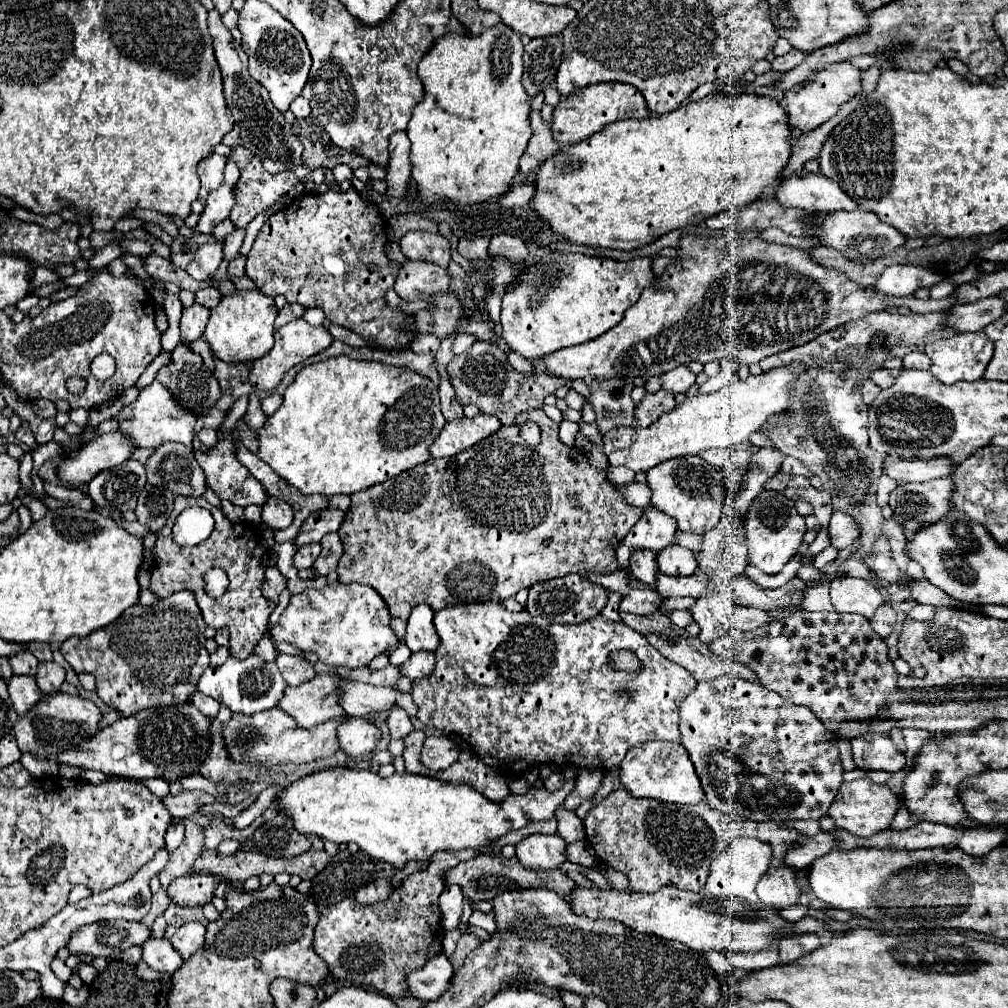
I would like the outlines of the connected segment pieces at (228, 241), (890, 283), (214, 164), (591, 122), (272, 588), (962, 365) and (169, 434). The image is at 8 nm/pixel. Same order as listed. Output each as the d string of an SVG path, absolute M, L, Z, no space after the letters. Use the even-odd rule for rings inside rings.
M236 228L224 239L224 253L226 253L226 259L229 261L232 261L238 255L239 249L241 248L246 236L246 233L243 232L244 230ZM239 231L242 233L239 233Z
M892 265L884 269L874 289L878 289L878 293L906 297L906 295L914 295L914 291L920 287L932 287L940 281L942 277L930 269L914 267L914 265Z
M210 153L208 157L204 157L198 165L198 177L202 181L202 189L200 189L200 197L198 201L204 203L208 193L218 189L218 185L222 185L224 179L224 165L226 165L226 157L224 155L216 155Z
M596 83L596 85L588 85L572 93L570 97L562 99L558 107L554 109L554 123L550 129L554 133L554 141L562 149L566 149L570 145L576 145L592 137L608 123L622 121L622 119L646 119L648 115L650 111L648 111L646 99L636 87L626 85L626 83Z
M268 567L266 569L266 581L262 585L264 589L264 597L270 601L278 601L280 593L286 589L286 577L278 571L278 567Z
M982 331L964 333L964 335L960 333L956 337L938 339L938 341L932 341L930 345L926 345L926 353L932 359L930 373L946 385L952 385L956 381L978 381L982 377L982 373L986 371L986 365L990 363L992 351L994 351L994 345Z
M154 381L152 385L144 387L138 395L138 399L130 405L126 405L120 413L120 431L128 433L132 437L132 443L136 447L160 447L166 441L176 441L192 449L192 439L194 439L194 427L196 421L200 419L198 413L188 413L188 409L182 409L178 401L174 401L172 393L160 383Z

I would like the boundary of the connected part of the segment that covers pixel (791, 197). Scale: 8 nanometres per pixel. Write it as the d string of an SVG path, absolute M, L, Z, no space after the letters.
M802 171L794 175L780 187L776 187L774 197L784 207L802 209L808 213L832 213L858 209L858 203L848 197L834 181L826 179L822 173Z

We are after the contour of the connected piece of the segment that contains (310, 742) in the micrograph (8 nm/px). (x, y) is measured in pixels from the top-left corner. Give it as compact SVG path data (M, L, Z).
M274 707L262 713L254 713L254 715L232 713L230 723L222 727L222 735L226 739L230 757L236 761L250 761L254 765L264 765L264 767L282 765L282 763L308 763L320 757L332 757L340 749L336 731L338 731L338 725L342 725L342 721L346 719L348 715L342 715L334 721L314 725L314 729L300 729L296 727L290 715Z

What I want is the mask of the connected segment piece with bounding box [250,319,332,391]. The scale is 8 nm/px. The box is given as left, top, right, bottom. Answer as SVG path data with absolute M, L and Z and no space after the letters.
M294 319L288 325L276 329L274 339L276 339L276 345L272 347L272 351L266 353L264 357L252 361L252 365L250 365L250 385L256 389L262 389L262 391L272 391L282 381L286 371L290 371L294 365L302 363L304 359L320 353L322 349L326 349L332 343L332 335L322 325L312 327L304 319Z

